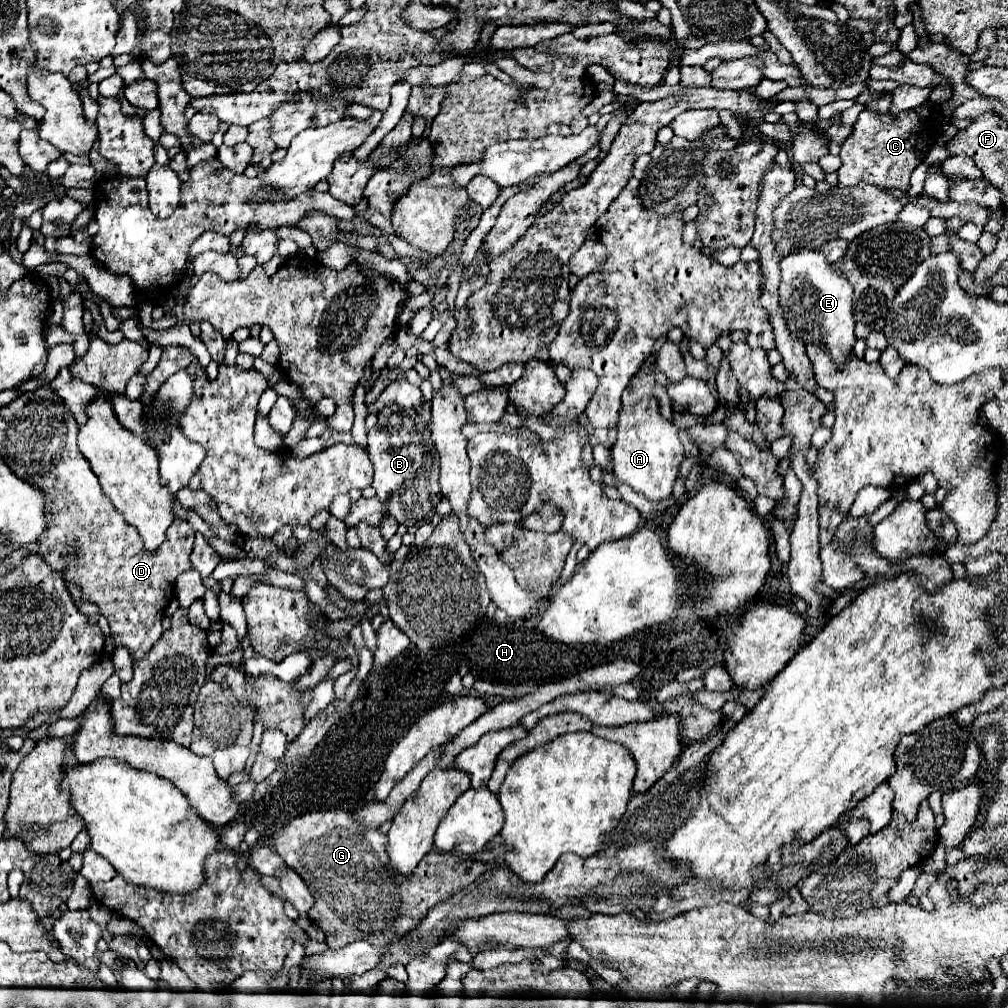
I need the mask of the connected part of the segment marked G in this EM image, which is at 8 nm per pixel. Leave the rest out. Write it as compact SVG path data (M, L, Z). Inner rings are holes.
M342 809L312 810L298 815L273 834L273 839L275 851L307 883L315 899L309 919L321 927L331 949L361 939L379 947L395 943L435 903L455 895L455 891L467 887L467 883L473 883L483 873L483 865L473 857L431 851L417 865L415 873L399 875L385 851L387 835L379 829L361 827L352 813Z

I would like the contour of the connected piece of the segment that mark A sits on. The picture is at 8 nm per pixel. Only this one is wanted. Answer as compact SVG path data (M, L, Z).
M653 365L641 367L641 371L631 379L629 387L623 391L623 397L621 397L623 411L619 415L619 421L623 421L623 427L619 427L617 423L619 437L613 447L613 477L617 481L631 485L635 491L643 493L645 497L653 495L649 491L655 491L657 495L665 493L669 497L675 485L675 477L679 473L679 465L685 459L685 453L677 437L679 427L675 423L669 423L661 415L657 401L651 395L655 387L653 369L655 369Z

